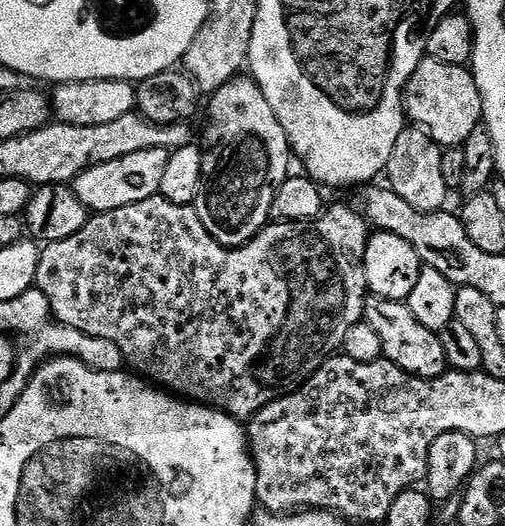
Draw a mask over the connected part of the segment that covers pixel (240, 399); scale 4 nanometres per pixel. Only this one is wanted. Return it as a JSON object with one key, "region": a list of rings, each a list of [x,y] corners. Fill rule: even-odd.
{"region":[[[156,196],[132,206],[95,214],[88,217],[85,228],[81,228],[77,236],[46,243],[41,250],[34,285],[49,300],[54,321],[60,322],[62,326],[77,328],[77,332],[85,332],[89,336],[101,336],[101,340],[113,340],[113,344],[121,348],[124,363],[128,367],[132,366],[130,369],[136,375],[144,379],[152,378],[147,380],[172,395],[182,396],[196,404],[206,404],[233,418],[247,420],[270,402],[276,402],[278,398],[284,398],[299,386],[304,386],[329,358],[336,357],[342,351],[345,336],[349,336],[349,328],[364,321],[363,305],[367,302],[369,291],[363,261],[368,237],[369,223],[358,209],[328,205],[314,222],[272,221],[247,245],[228,248],[207,231],[205,224],[201,224],[195,206],[173,204]]]}

